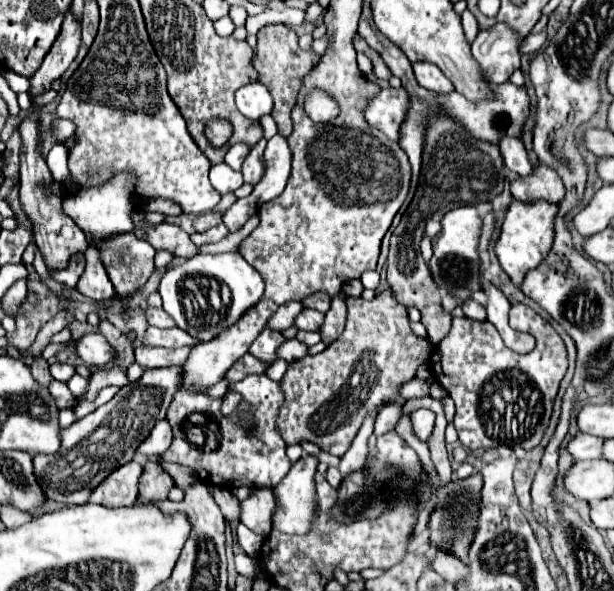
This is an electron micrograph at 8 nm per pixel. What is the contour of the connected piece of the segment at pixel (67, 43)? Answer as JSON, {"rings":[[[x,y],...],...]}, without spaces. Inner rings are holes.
{"rings":[[[68,13],[64,19],[64,25],[62,25],[62,31],[60,31],[56,43],[52,45],[52,49],[48,51],[42,67],[30,77],[30,85],[32,85],[30,99],[32,101],[34,101],[34,97],[50,91],[52,81],[56,81],[64,75],[64,71],[74,61],[78,47],[80,47],[80,23],[74,19],[72,13]]]}

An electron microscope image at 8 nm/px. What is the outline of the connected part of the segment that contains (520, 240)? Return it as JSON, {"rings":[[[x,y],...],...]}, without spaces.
{"rings":[[[514,199],[510,203],[508,213],[504,217],[500,239],[496,241],[496,257],[516,287],[520,287],[526,273],[536,269],[544,261],[544,255],[550,253],[552,241],[554,241],[554,217],[556,217],[556,213],[558,213],[558,205],[552,205],[546,201],[520,203]]]}

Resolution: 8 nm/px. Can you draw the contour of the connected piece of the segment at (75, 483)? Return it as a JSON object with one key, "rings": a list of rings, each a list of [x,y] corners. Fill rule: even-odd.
{"rings":[[[182,367],[146,369],[136,383],[124,385],[112,401],[76,421],[72,427],[62,429],[62,447],[56,455],[34,455],[34,475],[46,497],[64,505],[84,505],[92,489],[96,489],[108,473],[132,461],[136,445],[148,437],[158,419],[166,419],[166,409],[180,385],[180,373]],[[72,449],[74,459],[68,455]]]}

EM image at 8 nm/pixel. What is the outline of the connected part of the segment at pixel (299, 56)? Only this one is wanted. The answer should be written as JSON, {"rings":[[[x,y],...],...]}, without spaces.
{"rings":[[[266,25],[258,31],[258,57],[254,61],[254,69],[260,75],[260,83],[266,85],[266,89],[272,93],[274,97],[274,111],[272,117],[278,125],[278,133],[282,137],[288,137],[292,131],[292,119],[290,119],[290,111],[296,105],[296,95],[300,91],[302,85],[302,77],[314,67],[314,61],[318,63],[318,55],[314,57],[314,53],[310,51],[302,51],[298,47],[298,35],[286,27],[286,25]]]}

